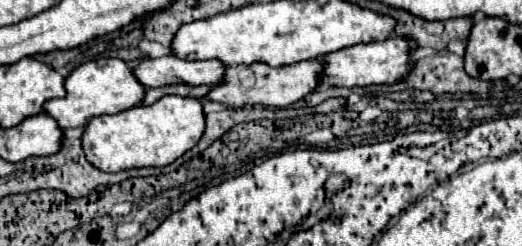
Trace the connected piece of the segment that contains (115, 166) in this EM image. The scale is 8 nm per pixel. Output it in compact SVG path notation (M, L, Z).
M163 96L151 106L97 116L85 126L83 150L87 160L103 172L121 172L143 166L167 166L191 150L205 132L203 104L195 98Z

